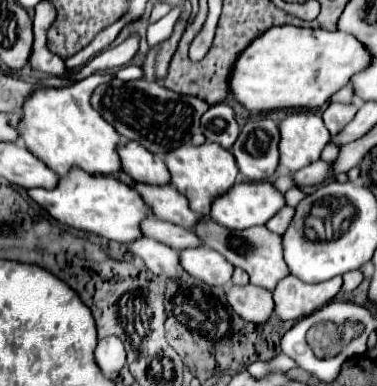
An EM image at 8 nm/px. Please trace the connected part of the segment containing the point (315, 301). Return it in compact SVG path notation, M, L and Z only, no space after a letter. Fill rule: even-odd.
M289 275L289 277L281 279L281 283L273 291L275 313L283 321L287 321L287 319L299 321L299 319L315 313L329 301L333 301L339 295L341 285L343 285L343 279L340 275L335 276L335 279L331 279L331 281L323 281L317 285L309 285L305 281L299 281L297 277Z

